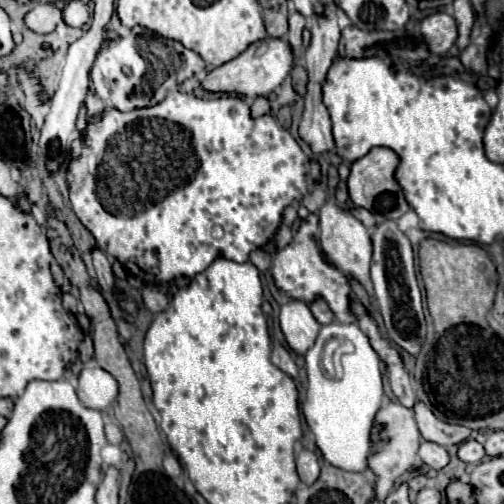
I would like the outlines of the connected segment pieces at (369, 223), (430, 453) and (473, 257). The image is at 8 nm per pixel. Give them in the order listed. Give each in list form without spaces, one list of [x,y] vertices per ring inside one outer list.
[[[352,207],[350,211],[354,213],[354,217],[358,217],[358,221],[362,221],[362,225],[366,225],[366,229],[372,229],[376,225],[376,219],[372,217],[370,211],[366,211],[362,207]]]
[[[420,441],[420,449],[418,449],[418,455],[420,455],[420,459],[426,463],[426,465],[430,465],[432,469],[442,469],[442,467],[446,467],[448,465],[448,451],[442,447],[442,445],[438,445],[438,443],[430,443],[430,441]]]
[[[434,239],[420,241],[420,275],[426,287],[428,311],[434,319],[436,337],[440,337],[450,327],[460,323],[472,323],[478,327],[488,327],[486,313],[492,309],[496,293],[496,267],[488,253],[472,243],[442,243]]]

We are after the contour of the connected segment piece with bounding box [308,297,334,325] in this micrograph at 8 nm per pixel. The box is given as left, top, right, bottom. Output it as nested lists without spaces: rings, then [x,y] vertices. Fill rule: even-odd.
[[[318,297],[316,301],[312,301],[308,307],[310,307],[312,315],[316,317],[316,321],[318,321],[320,325],[326,325],[326,323],[334,321],[334,313],[330,311],[330,307],[326,305],[326,301],[324,301],[322,297]]]

